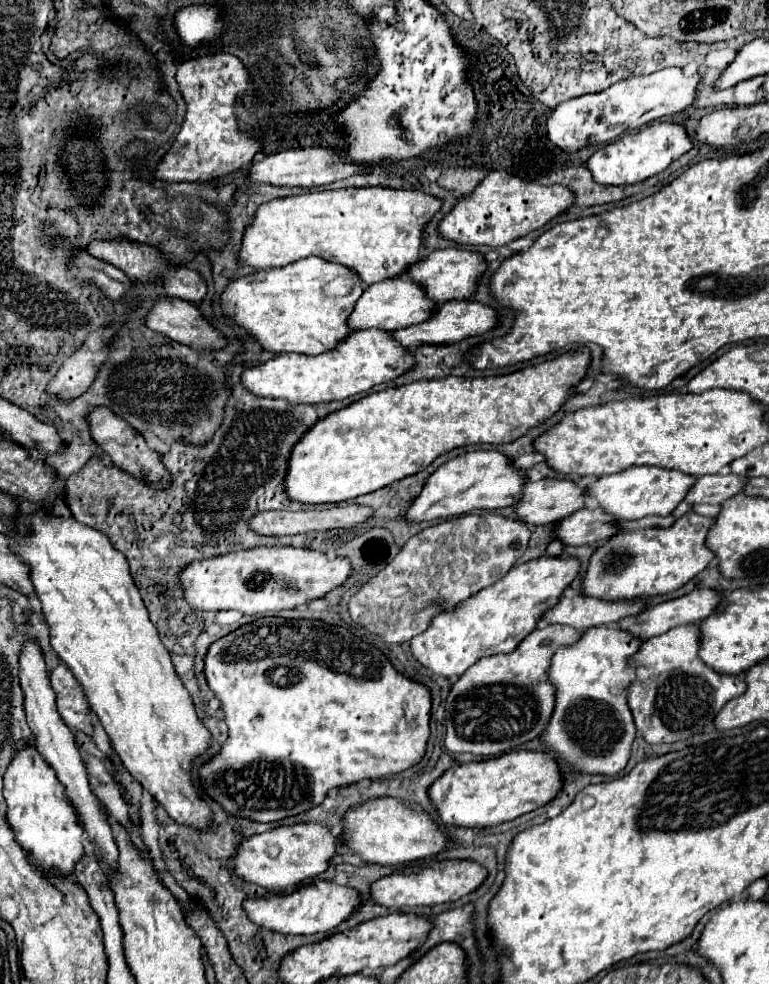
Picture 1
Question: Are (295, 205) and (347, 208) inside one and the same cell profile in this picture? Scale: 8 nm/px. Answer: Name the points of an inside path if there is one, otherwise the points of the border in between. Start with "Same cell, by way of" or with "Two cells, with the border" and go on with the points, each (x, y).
Same cell, by way of (345, 207)

